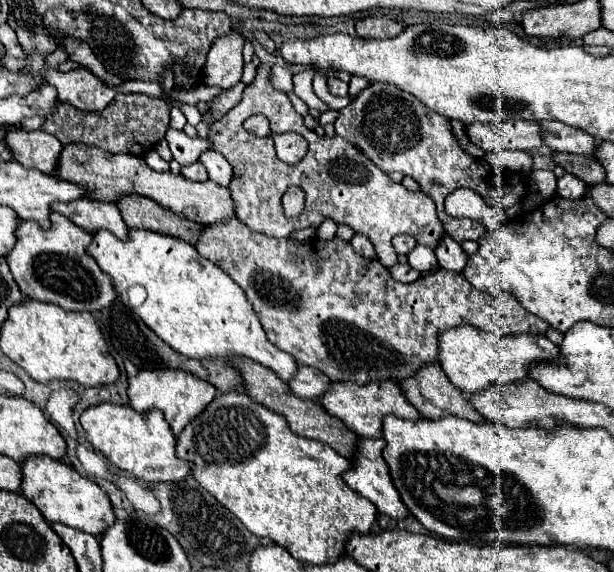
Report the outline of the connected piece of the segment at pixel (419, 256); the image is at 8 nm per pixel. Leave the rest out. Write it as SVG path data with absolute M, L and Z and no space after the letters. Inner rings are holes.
M420 244L408 254L408 264L422 274L426 274L438 266L434 250L430 250L428 246L420 246Z

